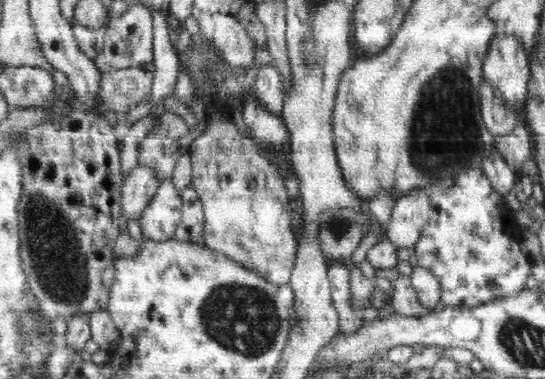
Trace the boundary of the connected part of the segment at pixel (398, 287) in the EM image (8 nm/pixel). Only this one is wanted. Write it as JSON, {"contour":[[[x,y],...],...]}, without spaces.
{"contour":[[[401,274],[391,282],[393,294],[389,299],[393,314],[417,317],[431,312],[431,308],[427,308],[419,303],[409,276]]]}

